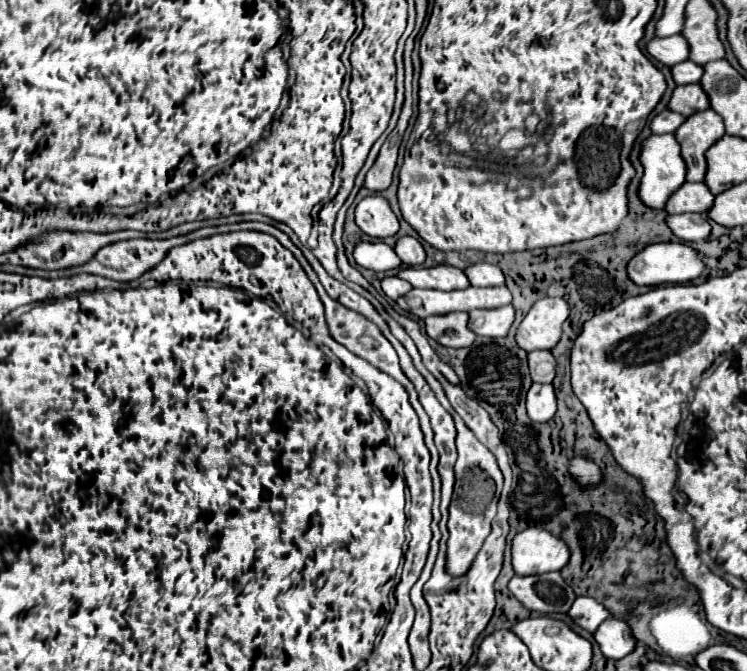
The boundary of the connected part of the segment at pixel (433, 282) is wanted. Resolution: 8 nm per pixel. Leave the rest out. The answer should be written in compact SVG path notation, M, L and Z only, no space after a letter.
M434 266L434 268L404 268L396 274L402 280L408 280L414 288L432 288L432 290L460 290L470 286L468 278L460 268L454 266Z

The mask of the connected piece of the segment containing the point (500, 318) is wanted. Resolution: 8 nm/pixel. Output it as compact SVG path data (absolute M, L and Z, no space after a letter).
M510 304L490 308L490 310L468 312L468 328L476 336L488 336L488 338L506 336L512 322L514 322L514 308Z

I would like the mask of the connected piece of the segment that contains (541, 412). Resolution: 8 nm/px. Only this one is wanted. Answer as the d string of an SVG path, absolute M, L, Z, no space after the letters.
M532 384L526 394L526 410L532 422L548 422L556 414L552 384Z

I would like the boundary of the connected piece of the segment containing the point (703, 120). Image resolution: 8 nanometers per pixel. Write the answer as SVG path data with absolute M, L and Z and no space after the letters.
M702 110L684 120L684 124L674 132L678 144L682 146L682 158L686 162L686 180L702 182L706 170L704 152L724 136L724 124L714 110Z

